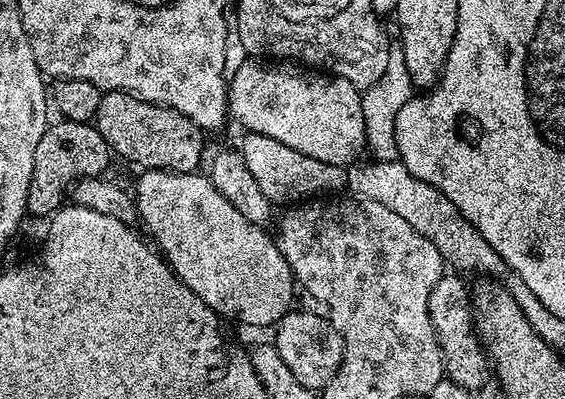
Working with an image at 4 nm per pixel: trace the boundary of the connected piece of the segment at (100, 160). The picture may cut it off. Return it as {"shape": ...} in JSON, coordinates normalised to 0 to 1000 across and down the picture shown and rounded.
{"shape":[[[92,306],[58,383],[58,454],[51,454],[48,539],[88,544],[113,516],[112,486],[124,481],[143,449],[172,449],[200,398],[186,343],[161,308]]]}

